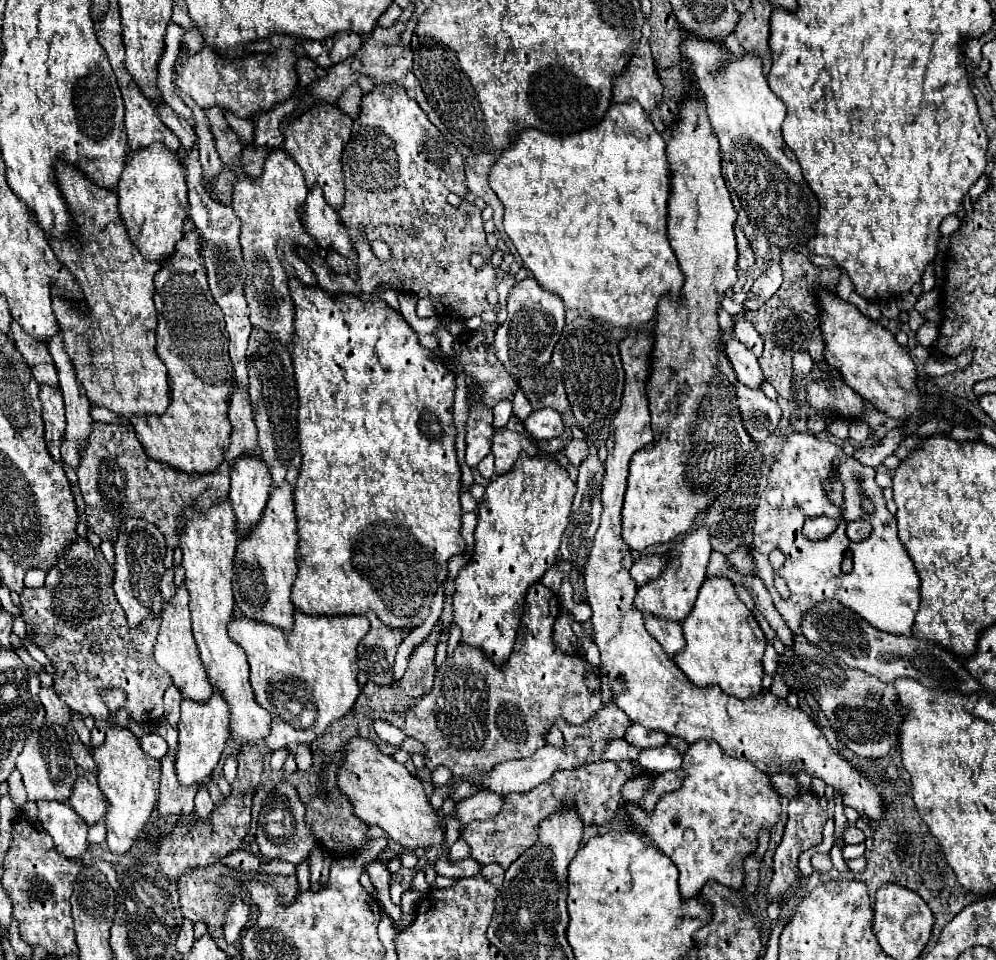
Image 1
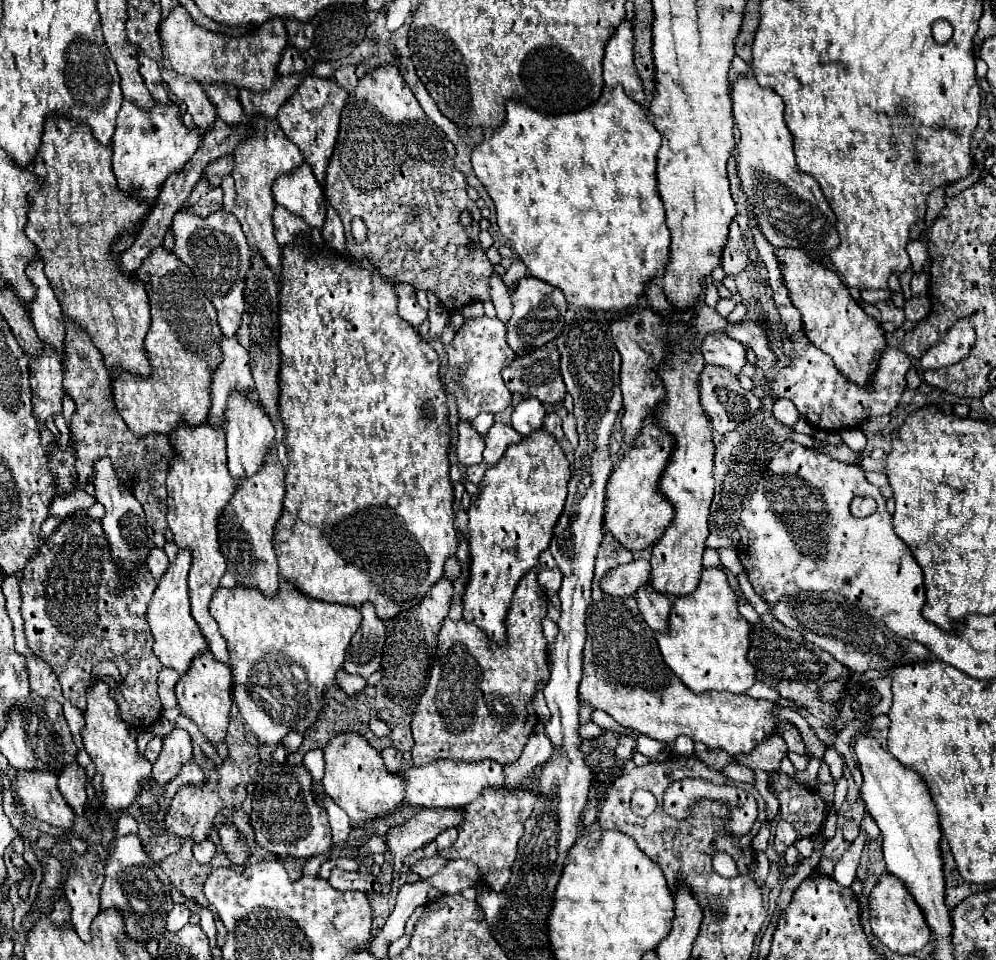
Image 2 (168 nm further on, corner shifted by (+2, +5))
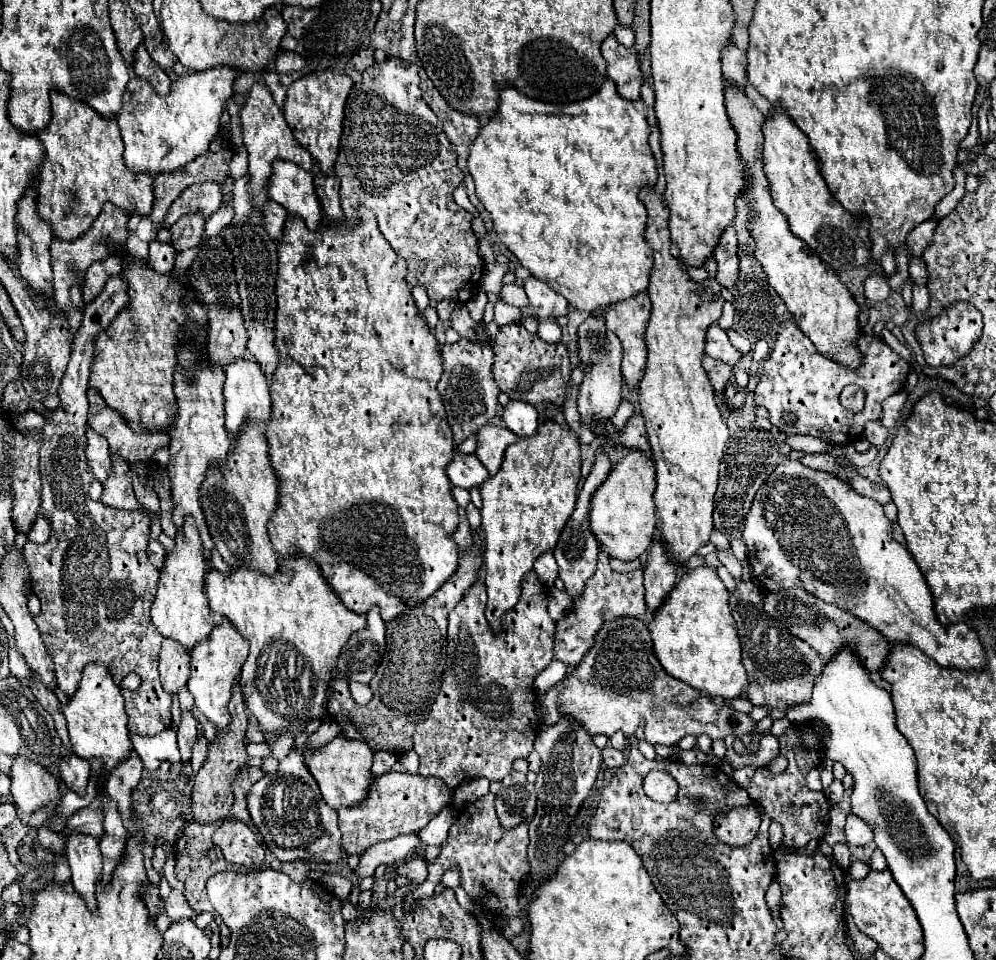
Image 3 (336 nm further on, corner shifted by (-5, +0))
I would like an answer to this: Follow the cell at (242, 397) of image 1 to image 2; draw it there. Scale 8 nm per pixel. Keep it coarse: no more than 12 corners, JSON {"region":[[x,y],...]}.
{"region":[[223,337],[213,377],[211,425],[225,427],[233,391],[253,391],[247,351]]}

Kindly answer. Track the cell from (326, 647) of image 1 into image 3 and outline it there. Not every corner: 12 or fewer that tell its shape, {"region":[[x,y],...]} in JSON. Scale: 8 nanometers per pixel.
{"region":[[308,558],[272,576],[208,568],[210,608],[250,642],[240,672],[264,730],[326,716],[366,618]]}

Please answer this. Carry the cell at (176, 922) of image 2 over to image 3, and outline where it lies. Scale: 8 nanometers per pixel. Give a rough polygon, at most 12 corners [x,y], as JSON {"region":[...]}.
{"region":[[172,890],[164,908],[172,920],[192,918],[194,910],[180,890]]}

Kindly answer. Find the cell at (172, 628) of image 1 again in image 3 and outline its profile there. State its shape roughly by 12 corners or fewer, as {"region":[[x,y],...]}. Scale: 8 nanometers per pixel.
{"region":[[186,518],[166,552],[152,622],[186,650],[214,628],[204,548]]}

